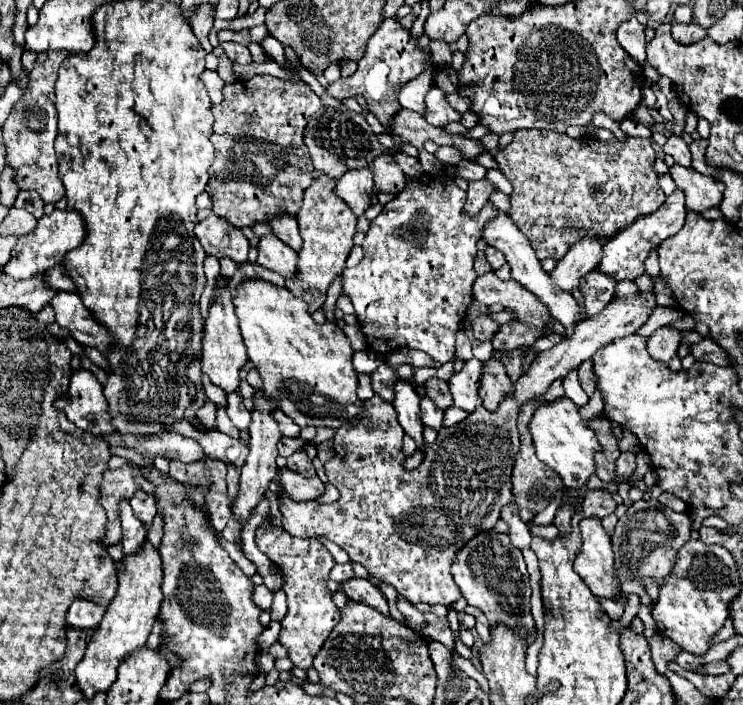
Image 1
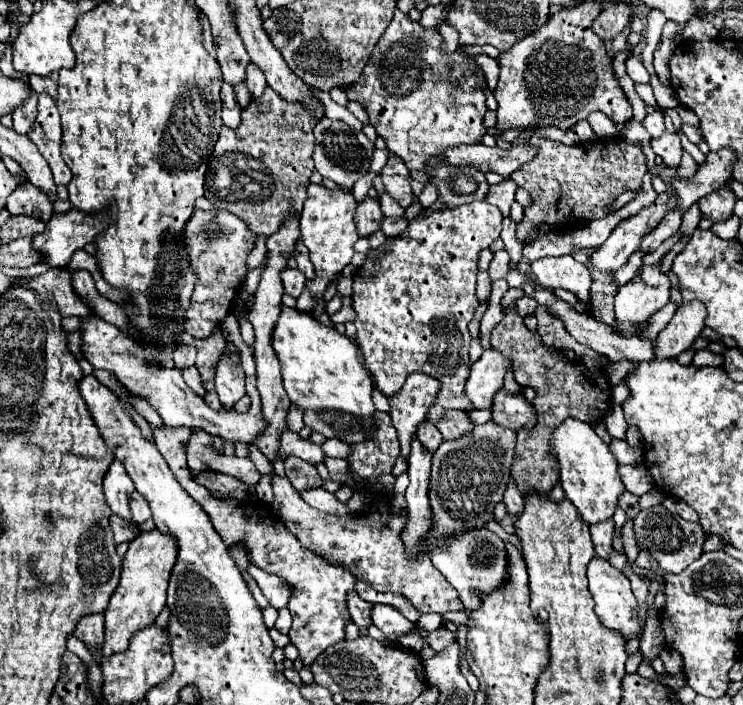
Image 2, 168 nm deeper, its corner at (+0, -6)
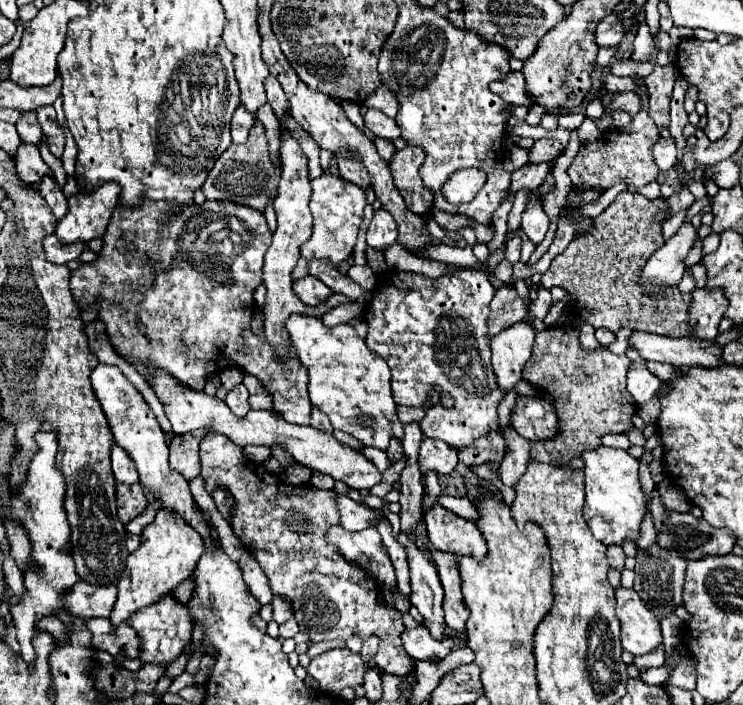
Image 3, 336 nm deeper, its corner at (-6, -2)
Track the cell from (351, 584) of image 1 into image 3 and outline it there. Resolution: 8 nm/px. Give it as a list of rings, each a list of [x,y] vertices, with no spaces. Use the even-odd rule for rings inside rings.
[[[423,625],[405,627],[403,633],[401,633],[401,641],[403,641],[405,651],[411,657],[421,659],[421,661],[431,661],[435,657],[445,657],[451,651],[451,647],[453,647],[451,639],[445,639],[445,641],[433,639],[429,635],[427,627],[423,627]]]

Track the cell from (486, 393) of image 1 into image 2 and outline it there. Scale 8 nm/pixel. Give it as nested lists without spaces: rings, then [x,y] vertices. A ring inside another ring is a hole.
[[[505,389],[495,395],[493,421],[511,431],[531,429],[537,425],[537,413],[523,393],[507,393]]]

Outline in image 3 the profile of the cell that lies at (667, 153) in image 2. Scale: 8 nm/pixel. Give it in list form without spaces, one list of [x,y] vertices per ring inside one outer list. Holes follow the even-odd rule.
[[[667,137],[667,139],[659,139],[653,147],[653,157],[655,157],[655,163],[661,171],[669,171],[675,167],[677,163],[677,143],[673,137]]]

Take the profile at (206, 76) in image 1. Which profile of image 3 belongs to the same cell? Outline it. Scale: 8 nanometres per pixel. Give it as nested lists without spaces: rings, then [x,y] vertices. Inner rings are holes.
[[[239,105],[235,109],[233,121],[231,121],[231,137],[233,137],[233,143],[245,143],[245,139],[247,139],[249,129],[251,129],[253,123],[255,123],[253,115],[249,111],[243,111],[243,105]]]

